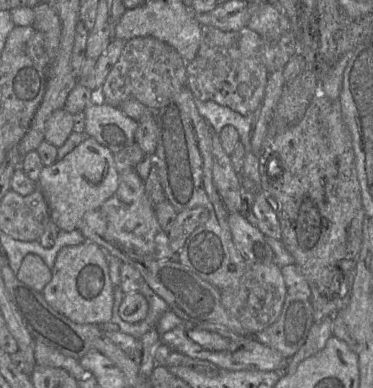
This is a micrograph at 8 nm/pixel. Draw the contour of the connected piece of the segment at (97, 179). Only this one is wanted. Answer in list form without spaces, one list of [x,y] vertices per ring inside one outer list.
[[[88,136],[64,158],[41,169],[37,185],[47,203],[50,219],[65,232],[77,228],[88,211],[99,210],[100,206],[117,190],[119,174],[113,153]]]

